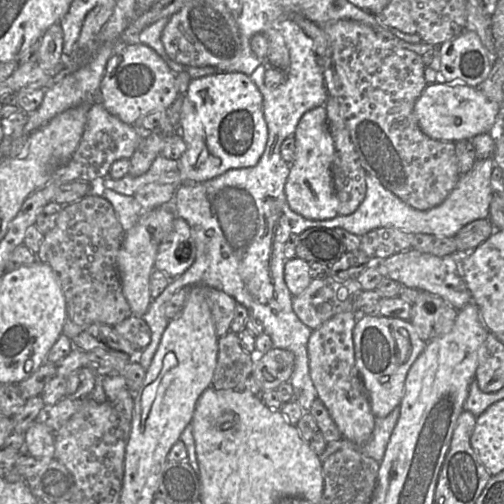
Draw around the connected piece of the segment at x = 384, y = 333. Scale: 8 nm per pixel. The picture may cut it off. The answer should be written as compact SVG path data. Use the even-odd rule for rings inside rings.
M362 314L358 315L353 330L353 343L355 364L368 393L371 410L375 418L386 417L400 405L407 373L427 342L419 337L409 320Z

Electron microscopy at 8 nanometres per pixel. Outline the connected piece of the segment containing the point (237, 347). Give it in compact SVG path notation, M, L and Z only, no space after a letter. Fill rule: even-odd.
M230 331L218 340L218 358L212 378L217 390L233 390L252 375L255 354L245 352L237 334Z

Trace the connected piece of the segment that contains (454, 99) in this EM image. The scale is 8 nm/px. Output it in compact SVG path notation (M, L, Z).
M433 83L428 84L416 100L414 113L420 129L429 138L457 142L479 134L497 134L501 106L466 83Z

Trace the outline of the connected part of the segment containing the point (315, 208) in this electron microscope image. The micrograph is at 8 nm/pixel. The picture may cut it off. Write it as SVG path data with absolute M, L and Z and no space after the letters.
M325 106L313 108L303 114L293 135L295 155L285 184L289 207L310 220L328 220L338 215L339 200L333 187L331 166L334 141L330 134Z

